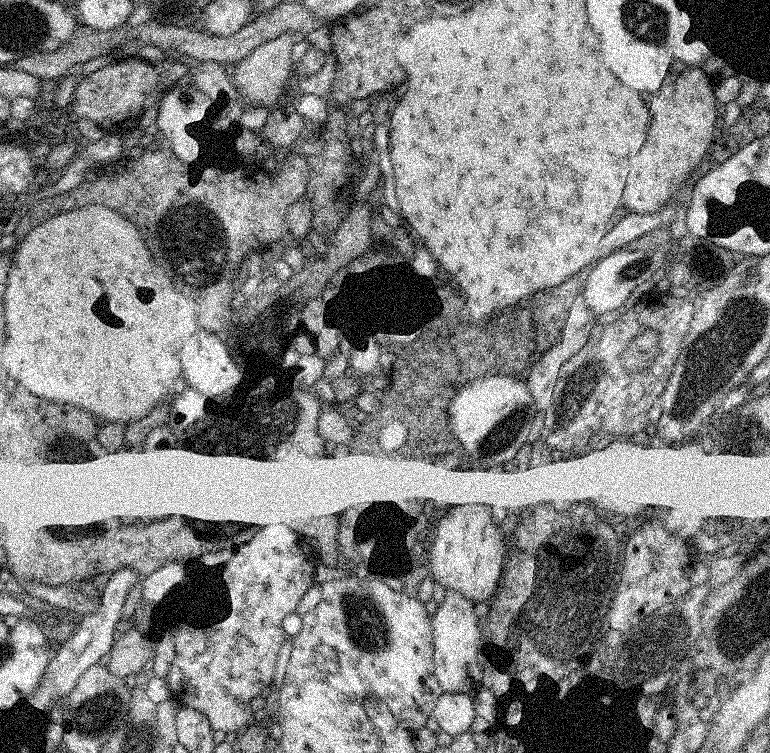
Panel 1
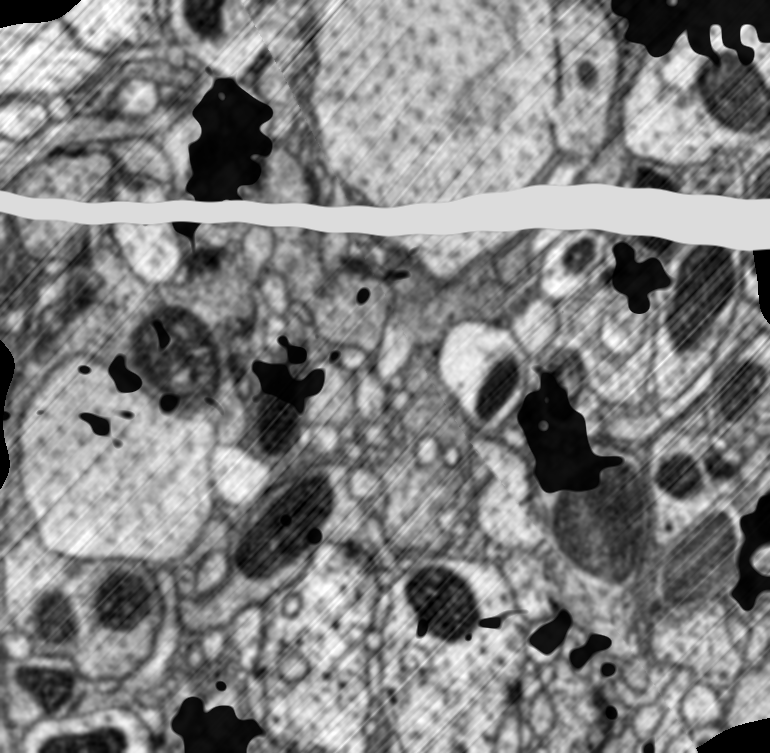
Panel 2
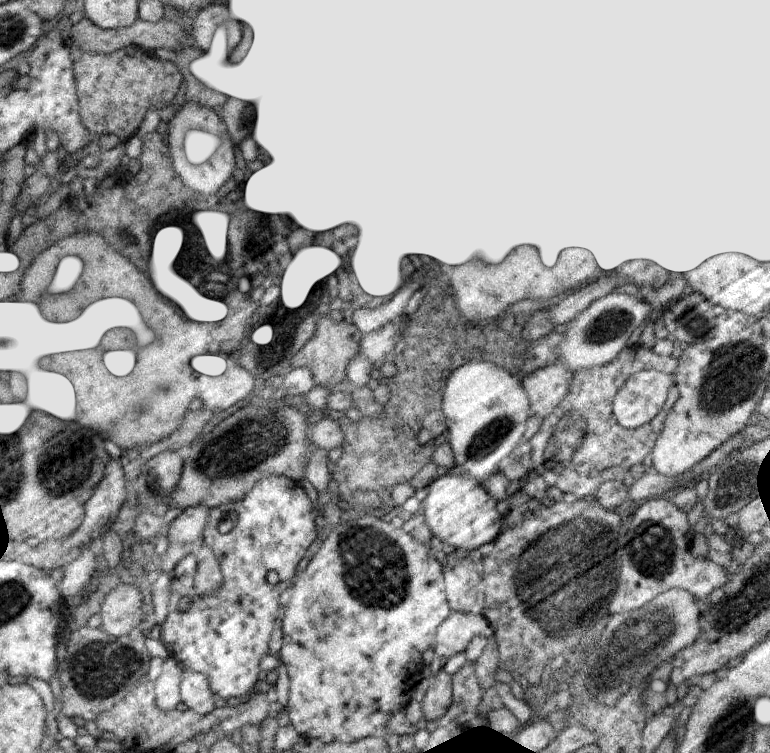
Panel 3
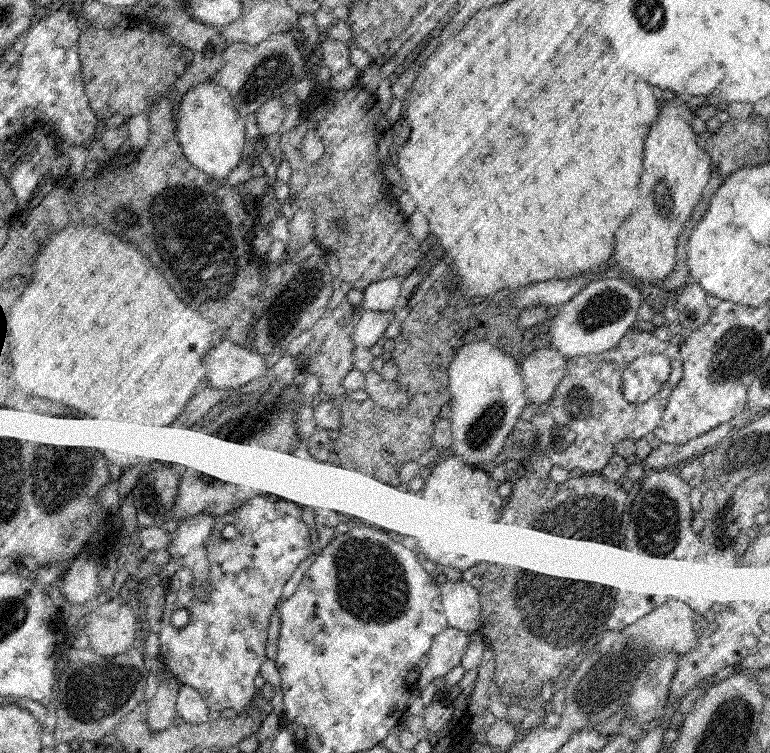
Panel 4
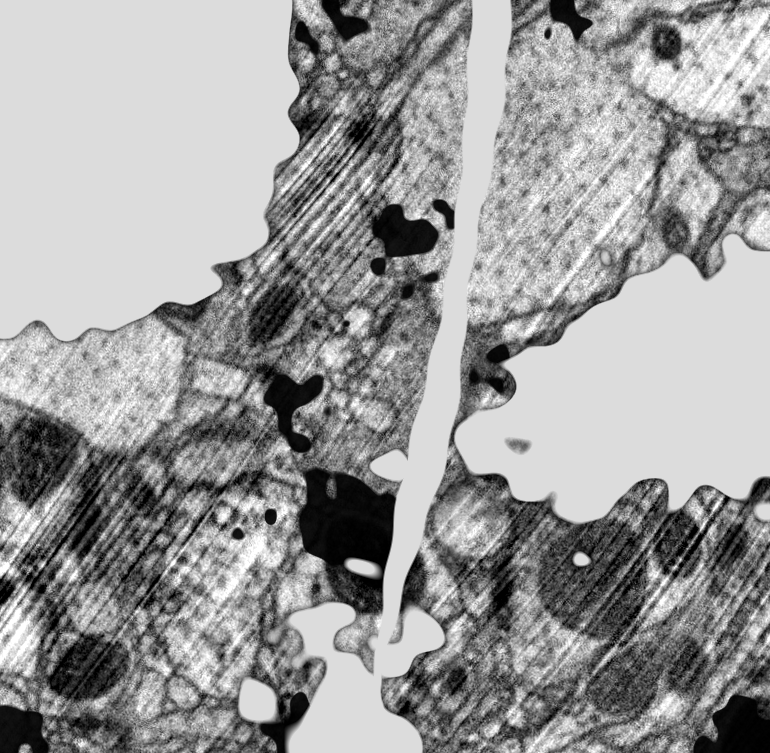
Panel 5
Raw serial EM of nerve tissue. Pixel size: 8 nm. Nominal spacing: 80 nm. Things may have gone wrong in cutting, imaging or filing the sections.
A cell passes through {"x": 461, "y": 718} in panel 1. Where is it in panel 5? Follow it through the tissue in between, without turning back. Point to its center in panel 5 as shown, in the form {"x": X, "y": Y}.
{"x": 454, "y": 644}

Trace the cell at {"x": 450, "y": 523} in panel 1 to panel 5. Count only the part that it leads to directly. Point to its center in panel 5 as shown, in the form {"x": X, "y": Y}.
{"x": 473, "y": 524}

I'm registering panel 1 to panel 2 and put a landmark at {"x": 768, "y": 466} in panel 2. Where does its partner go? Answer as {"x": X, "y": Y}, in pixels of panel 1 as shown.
{"x": 745, "y": 575}

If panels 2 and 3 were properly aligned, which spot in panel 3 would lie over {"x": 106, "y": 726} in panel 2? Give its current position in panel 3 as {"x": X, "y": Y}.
{"x": 15, "y": 580}

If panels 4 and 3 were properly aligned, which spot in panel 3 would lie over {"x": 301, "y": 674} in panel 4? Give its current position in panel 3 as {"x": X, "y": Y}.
{"x": 303, "y": 665}

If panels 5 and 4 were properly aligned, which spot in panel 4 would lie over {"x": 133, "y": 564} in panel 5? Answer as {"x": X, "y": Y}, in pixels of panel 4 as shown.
{"x": 146, "y": 582}

